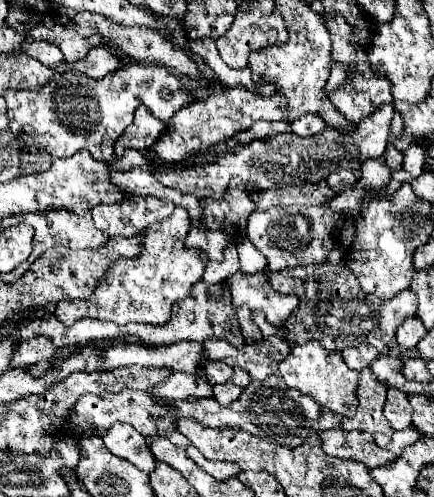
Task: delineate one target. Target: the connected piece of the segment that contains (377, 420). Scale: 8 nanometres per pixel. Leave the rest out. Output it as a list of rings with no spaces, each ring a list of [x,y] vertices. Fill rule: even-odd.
[[[366,368],[360,372],[358,378],[358,412],[350,420],[342,420],[342,430],[362,430],[368,434],[382,432],[390,436],[394,430],[390,422],[382,416],[382,406],[386,402],[386,390],[388,386],[372,376],[372,372]]]

